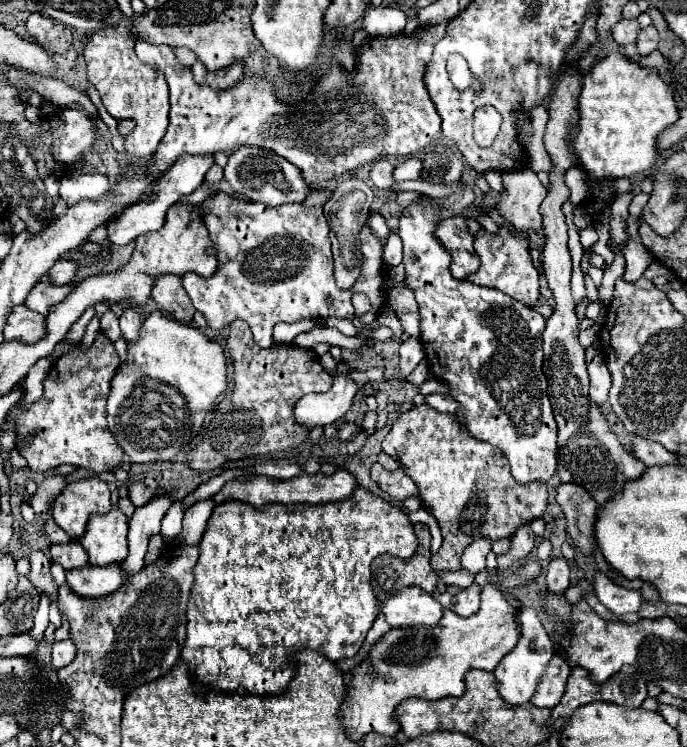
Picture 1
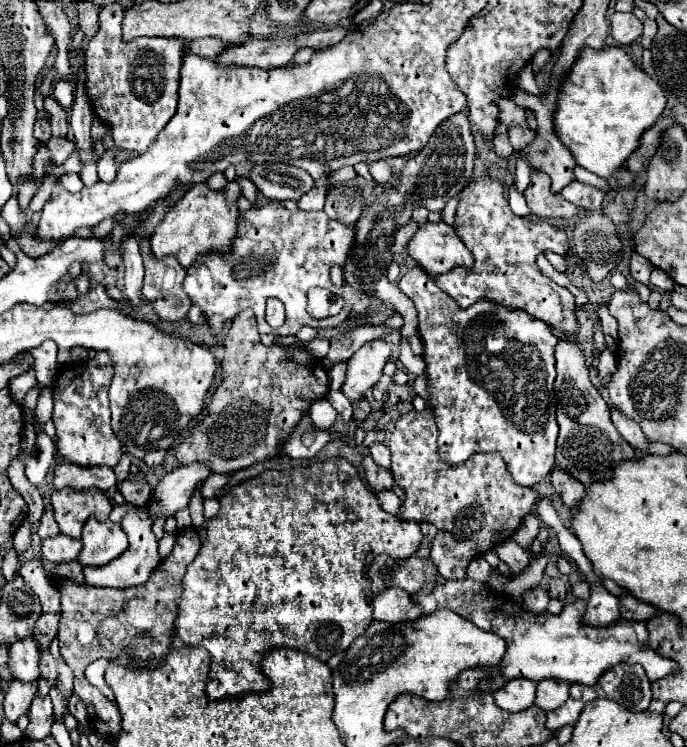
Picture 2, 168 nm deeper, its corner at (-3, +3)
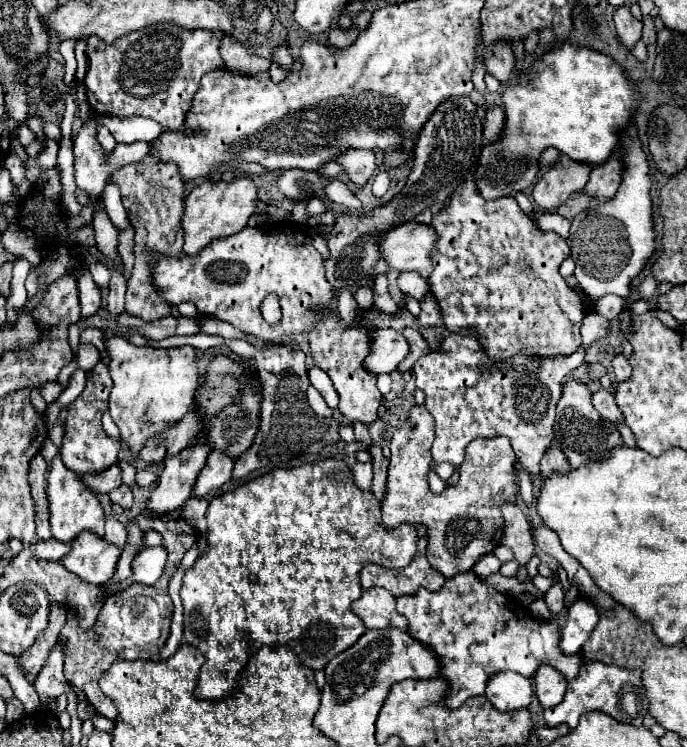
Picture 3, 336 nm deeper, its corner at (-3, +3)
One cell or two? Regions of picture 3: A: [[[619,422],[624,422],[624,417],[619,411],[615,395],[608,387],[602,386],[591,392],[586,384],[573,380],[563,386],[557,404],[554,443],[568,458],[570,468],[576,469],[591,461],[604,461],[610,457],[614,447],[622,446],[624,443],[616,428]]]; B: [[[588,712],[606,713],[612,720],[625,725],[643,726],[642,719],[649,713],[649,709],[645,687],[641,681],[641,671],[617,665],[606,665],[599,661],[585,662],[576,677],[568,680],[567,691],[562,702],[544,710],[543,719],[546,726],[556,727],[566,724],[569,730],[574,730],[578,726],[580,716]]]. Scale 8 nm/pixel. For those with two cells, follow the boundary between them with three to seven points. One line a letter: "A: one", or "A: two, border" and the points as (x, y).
A: two, border (592, 392), (590, 396), (592, 407), (602, 417), (615, 424)
B: one

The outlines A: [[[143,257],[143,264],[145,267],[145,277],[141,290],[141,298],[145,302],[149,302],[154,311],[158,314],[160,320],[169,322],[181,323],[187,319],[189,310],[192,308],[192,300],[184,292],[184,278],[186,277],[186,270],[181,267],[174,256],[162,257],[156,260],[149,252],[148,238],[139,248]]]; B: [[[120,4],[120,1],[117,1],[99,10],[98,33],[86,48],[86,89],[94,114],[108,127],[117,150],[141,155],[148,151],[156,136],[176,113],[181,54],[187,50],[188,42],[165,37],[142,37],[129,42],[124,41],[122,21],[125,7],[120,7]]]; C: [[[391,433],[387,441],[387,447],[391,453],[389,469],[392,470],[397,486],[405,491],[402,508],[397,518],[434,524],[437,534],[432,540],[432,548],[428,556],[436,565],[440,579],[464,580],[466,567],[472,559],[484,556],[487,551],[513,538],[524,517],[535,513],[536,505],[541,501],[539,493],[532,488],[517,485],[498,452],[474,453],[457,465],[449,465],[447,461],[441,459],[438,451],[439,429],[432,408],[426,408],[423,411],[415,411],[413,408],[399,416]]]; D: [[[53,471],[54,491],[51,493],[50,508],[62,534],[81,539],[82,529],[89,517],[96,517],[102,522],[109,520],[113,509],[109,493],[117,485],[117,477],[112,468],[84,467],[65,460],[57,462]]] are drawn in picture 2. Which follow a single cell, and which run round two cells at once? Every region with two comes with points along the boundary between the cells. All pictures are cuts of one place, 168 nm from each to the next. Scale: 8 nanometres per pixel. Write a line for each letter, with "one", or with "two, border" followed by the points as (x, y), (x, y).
A: one
B: one
C: one
D: two, border (54, 490), (60, 490), (69, 485), (72, 488), (80, 489), (96, 486), (108, 493)

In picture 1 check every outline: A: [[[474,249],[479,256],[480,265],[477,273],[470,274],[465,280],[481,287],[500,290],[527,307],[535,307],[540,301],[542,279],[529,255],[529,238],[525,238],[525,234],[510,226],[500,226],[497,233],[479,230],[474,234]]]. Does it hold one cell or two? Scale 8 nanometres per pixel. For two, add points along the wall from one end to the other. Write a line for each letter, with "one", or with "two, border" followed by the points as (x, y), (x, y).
A: one

